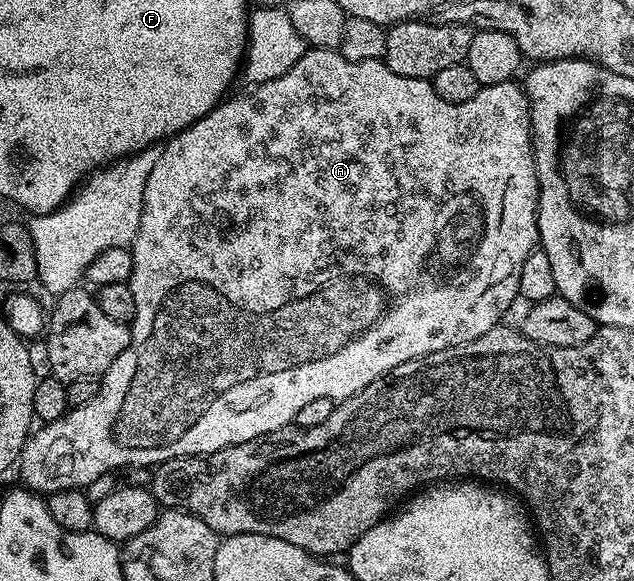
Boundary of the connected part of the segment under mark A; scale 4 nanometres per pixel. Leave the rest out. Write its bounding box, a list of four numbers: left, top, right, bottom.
[17,47,539,493]

